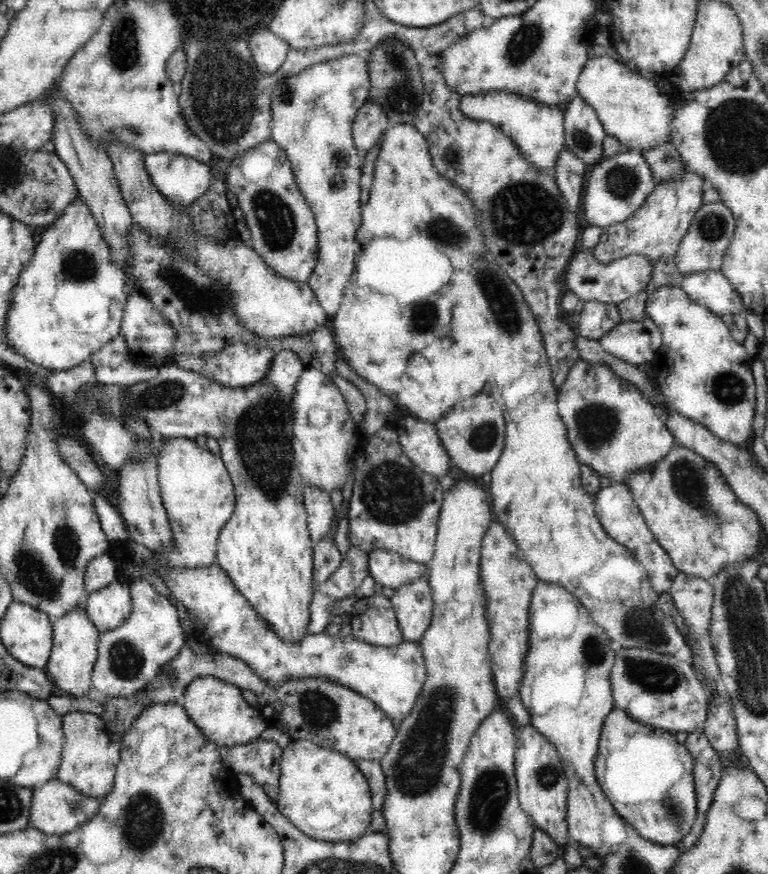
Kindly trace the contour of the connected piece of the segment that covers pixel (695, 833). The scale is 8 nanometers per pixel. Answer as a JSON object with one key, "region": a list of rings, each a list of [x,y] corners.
{"region":[[[703,729],[688,733],[685,745],[694,758],[693,776],[697,796],[697,819],[690,832],[676,844],[682,853],[690,850],[698,842],[704,830],[714,792],[722,778],[723,764],[723,760],[710,744]]]}

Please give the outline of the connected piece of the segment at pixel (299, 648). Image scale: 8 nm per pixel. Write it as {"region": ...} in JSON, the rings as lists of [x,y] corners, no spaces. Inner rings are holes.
{"region":[[[216,562],[207,567],[200,568],[169,568],[164,566],[158,570],[159,575],[163,578],[167,588],[169,588],[182,601],[187,608],[188,613],[196,616],[201,623],[199,636],[205,639],[209,644],[220,650],[222,653],[230,654],[248,663],[252,670],[256,671],[262,679],[266,679],[266,683],[274,685],[283,685],[289,678],[308,678],[308,677],[324,677],[330,681],[336,681],[346,687],[361,694],[364,698],[368,698],[375,702],[378,708],[384,711],[396,722],[402,722],[408,718],[426,678],[426,665],[422,647],[417,641],[404,641],[398,646],[374,646],[368,642],[362,642],[353,636],[346,638],[336,638],[331,634],[316,633],[302,637],[299,641],[284,641],[282,637],[278,637],[274,630],[266,628],[262,630],[264,634],[254,637],[254,628],[258,628],[258,624],[262,624],[263,619],[260,618],[246,597],[236,589],[236,585],[232,584],[228,573]]]}

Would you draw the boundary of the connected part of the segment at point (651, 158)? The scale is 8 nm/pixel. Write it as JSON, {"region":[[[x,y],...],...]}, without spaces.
{"region":[[[672,142],[648,150],[643,155],[651,168],[655,186],[666,184],[674,178],[682,178],[686,171],[681,154]]]}

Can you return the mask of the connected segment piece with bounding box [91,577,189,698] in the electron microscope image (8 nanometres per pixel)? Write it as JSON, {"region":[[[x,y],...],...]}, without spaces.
{"region":[[[142,577],[132,580],[129,585],[133,602],[130,618],[122,626],[99,636],[91,683],[94,693],[106,698],[130,698],[141,692],[158,678],[158,670],[166,662],[180,654],[189,637],[182,630],[176,605],[168,597],[158,593]]]}

